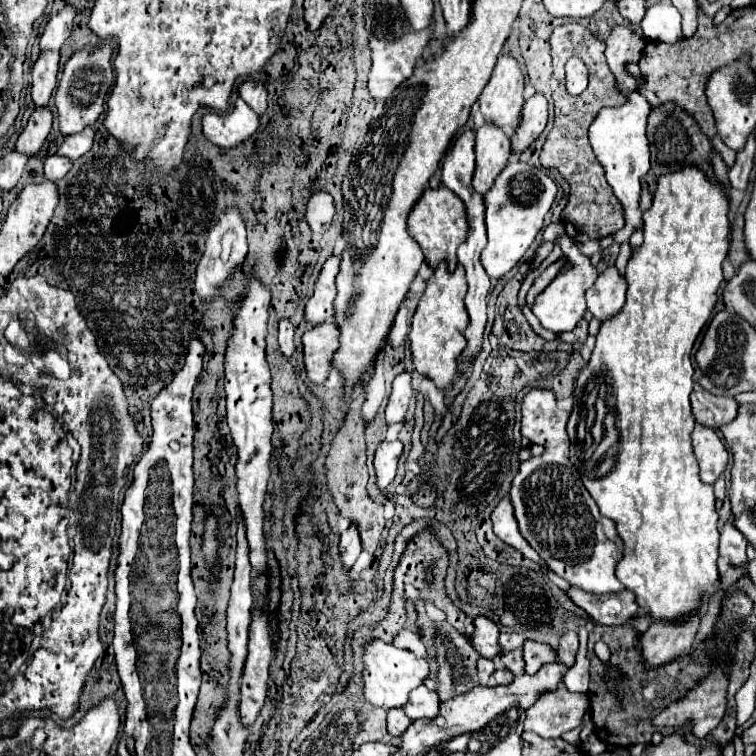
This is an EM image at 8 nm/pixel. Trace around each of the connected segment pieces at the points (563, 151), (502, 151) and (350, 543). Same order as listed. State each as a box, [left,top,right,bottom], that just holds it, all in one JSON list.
[[539,75,623,245],[473,123,511,193],[339,525,361,569]]

